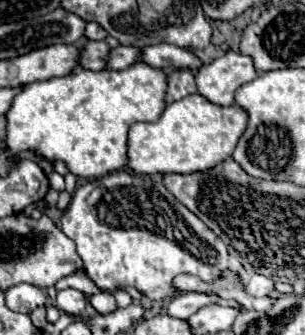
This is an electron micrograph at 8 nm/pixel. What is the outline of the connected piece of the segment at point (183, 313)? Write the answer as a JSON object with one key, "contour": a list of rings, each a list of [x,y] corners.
{"contour":[[[185,293],[185,295],[175,295],[169,305],[167,305],[167,315],[177,317],[177,319],[189,319],[199,307],[209,305],[209,303],[225,303],[229,307],[241,307],[239,303],[217,299],[213,295],[197,295],[197,293]]]}

